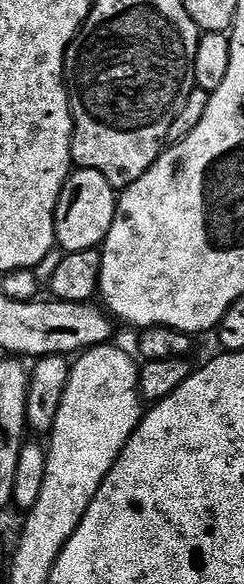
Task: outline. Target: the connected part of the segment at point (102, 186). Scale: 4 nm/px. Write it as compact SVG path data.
M78 168L71 171L70 176L66 179L66 185L62 188L54 215L54 239L57 247L63 253L88 252L97 249L102 241L106 239L108 230L112 230L112 222L118 209L118 198L119 193L110 185L108 178L104 178L104 174L87 168Z

